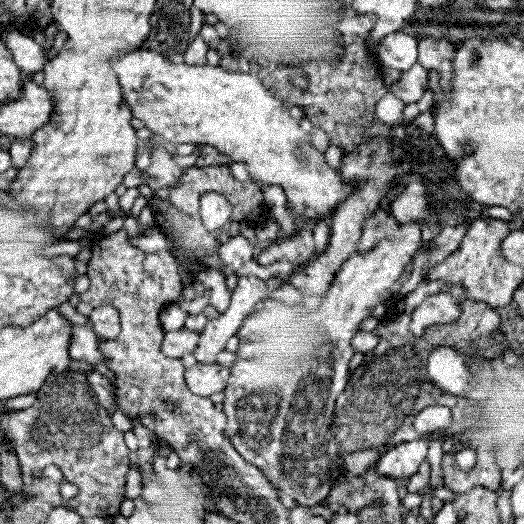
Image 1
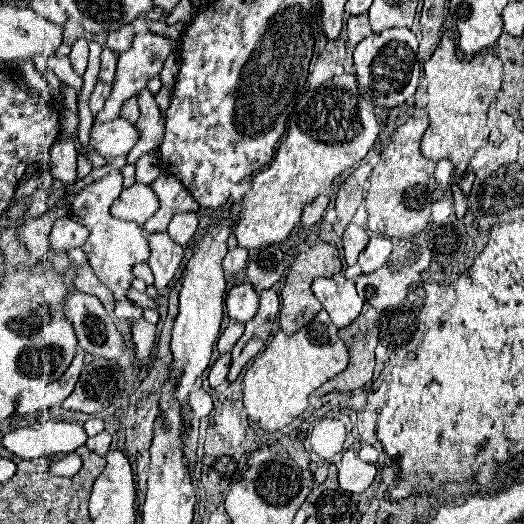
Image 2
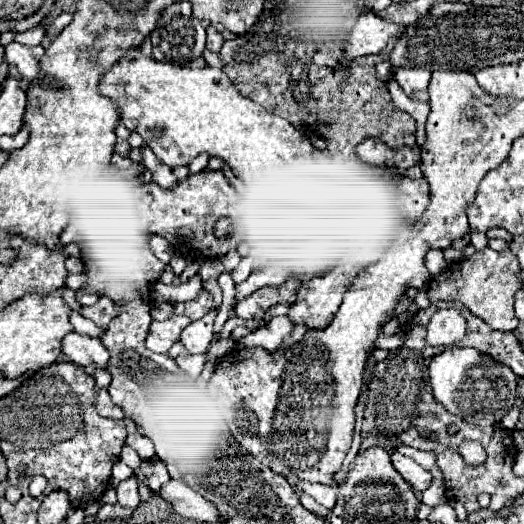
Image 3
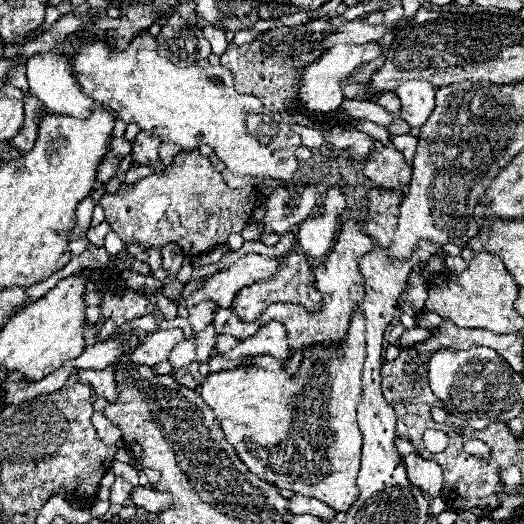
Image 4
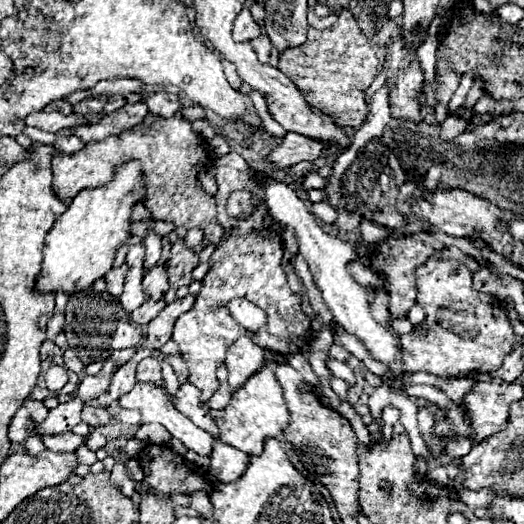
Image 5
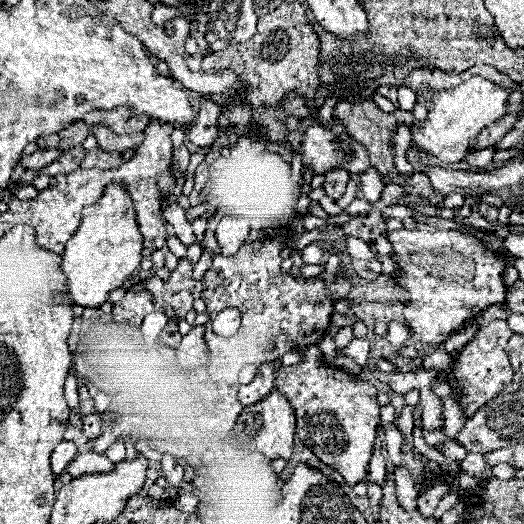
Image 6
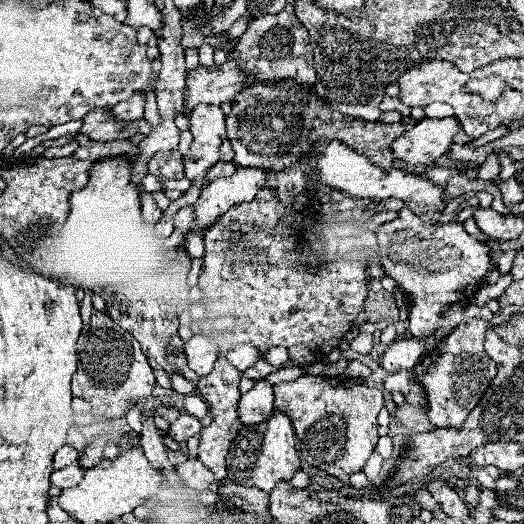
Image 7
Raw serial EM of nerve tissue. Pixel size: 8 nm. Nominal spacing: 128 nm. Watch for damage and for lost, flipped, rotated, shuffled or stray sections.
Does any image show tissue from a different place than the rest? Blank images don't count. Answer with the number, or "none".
2

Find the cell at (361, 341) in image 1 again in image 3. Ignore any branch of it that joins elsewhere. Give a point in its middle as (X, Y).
(391, 343)

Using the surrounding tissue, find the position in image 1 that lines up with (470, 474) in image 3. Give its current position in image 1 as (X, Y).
(457, 455)

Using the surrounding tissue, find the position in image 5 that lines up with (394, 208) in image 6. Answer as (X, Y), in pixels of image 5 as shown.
(413, 232)

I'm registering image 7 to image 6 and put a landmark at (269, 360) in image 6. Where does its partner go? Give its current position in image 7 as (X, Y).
(277, 367)

